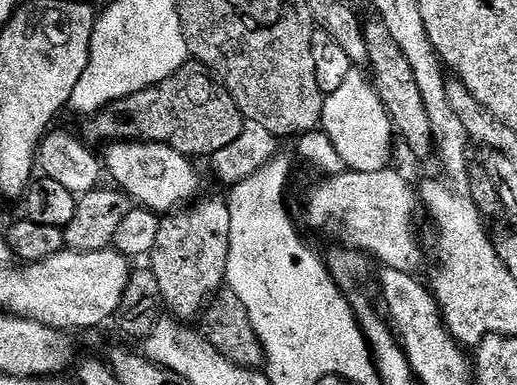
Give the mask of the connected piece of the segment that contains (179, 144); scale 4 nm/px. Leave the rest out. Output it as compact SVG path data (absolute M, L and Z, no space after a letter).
M190 61L183 64L176 74L167 77L162 83L143 89L126 99L108 103L105 108L95 115L88 116L79 130L80 138L90 145L108 145L111 143L162 143L175 149L181 155L206 155L212 157L230 145L243 133L246 120L239 113L235 101L228 91L206 71L202 63Z

